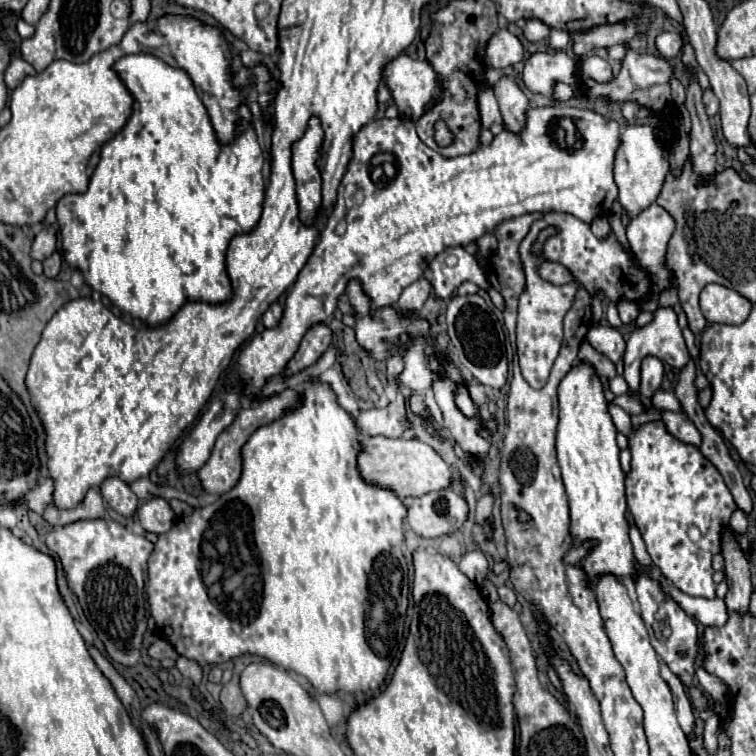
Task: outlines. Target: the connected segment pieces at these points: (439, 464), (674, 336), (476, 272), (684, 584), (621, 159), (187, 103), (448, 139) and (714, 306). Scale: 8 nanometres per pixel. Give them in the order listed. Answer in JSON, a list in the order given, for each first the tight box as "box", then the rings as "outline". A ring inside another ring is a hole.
[{"box":[357,436,453,500],"outline":[[[373,436],[361,440],[361,450],[357,456],[357,468],[361,478],[367,484],[387,488],[395,492],[401,500],[405,496],[423,496],[433,490],[447,488],[453,478],[449,466],[441,460],[441,456],[427,444],[417,438],[387,438],[387,436]]]},{"box":[623,308,689,392],"outline":[[[657,308],[653,312],[653,320],[645,326],[639,326],[633,330],[633,334],[627,340],[627,350],[623,356],[625,362],[625,372],[623,378],[627,380],[631,392],[635,392],[639,388],[639,368],[641,368],[641,360],[645,356],[669,356],[669,366],[671,368],[683,368],[685,362],[689,362],[685,358],[685,340],[681,334],[681,328],[677,324],[677,314],[673,308]]]},{"box":[425,248,491,298],"outline":[[[449,248],[435,256],[425,270],[425,278],[433,284],[439,298],[451,298],[465,280],[475,282],[483,290],[491,288],[483,268],[465,248]]]},{"box":[609,404,737,598],"outline":[[[609,404],[609,414],[617,426],[619,432],[623,432],[629,440],[631,450],[631,472],[625,478],[627,488],[627,506],[629,512],[635,518],[635,524],[641,530],[641,536],[647,544],[647,552],[653,560],[653,564],[661,570],[661,574],[677,586],[681,592],[689,596],[703,596],[703,598],[715,598],[717,584],[713,582],[713,568],[711,560],[715,554],[721,552],[721,528],[729,524],[731,512],[737,508],[729,488],[721,480],[721,474],[717,468],[699,452],[697,446],[683,444],[675,436],[671,436],[663,424],[663,420],[653,420],[647,424],[641,424],[639,428],[631,426],[631,416],[619,408],[617,404]],[[691,526],[693,538],[689,540],[687,530]]]},{"box":[615,124,669,218],"outline":[[[631,124],[621,134],[621,146],[615,156],[615,182],[619,186],[619,202],[629,218],[639,216],[639,212],[649,208],[657,200],[667,172],[669,172],[667,152],[657,142],[651,126]]]},{"box":[55,54,265,326],"outline":[[[133,54],[133,56],[123,56],[115,70],[119,72],[121,80],[125,82],[125,86],[129,88],[129,92],[135,96],[135,104],[133,104],[133,114],[129,118],[129,122],[125,124],[125,128],[113,138],[109,140],[103,150],[101,150],[101,160],[89,180],[89,188],[85,194],[67,194],[63,196],[55,210],[57,210],[57,224],[61,228],[61,246],[63,246],[63,258],[65,262],[79,270],[85,278],[85,282],[95,290],[101,292],[103,296],[107,296],[111,300],[113,306],[117,306],[123,314],[131,314],[133,318],[143,320],[147,326],[163,326],[167,324],[167,320],[171,320],[171,316],[175,316],[175,312],[185,304],[185,302],[207,302],[207,304],[221,304],[225,300],[231,298],[233,290],[231,290],[231,280],[227,276],[227,268],[225,268],[225,252],[227,246],[231,242],[233,236],[237,234],[247,234],[255,228],[255,224],[259,222],[261,216],[261,202],[265,198],[265,186],[263,186],[263,152],[257,144],[257,136],[255,130],[251,126],[251,110],[247,106],[239,108],[239,116],[241,122],[237,126],[237,138],[231,146],[219,144],[215,130],[211,126],[209,114],[203,106],[203,102],[199,100],[191,78],[187,76],[187,72],[183,72],[181,68],[173,68],[169,64],[165,64],[163,60],[151,56],[151,54]]]},{"box":[435,120,455,146],"outline":[[[437,120],[437,122],[435,122],[435,142],[437,142],[439,146],[447,146],[447,144],[453,144],[453,140],[455,140],[455,136],[453,136],[453,132],[447,128],[447,124],[445,124],[443,120]]]},{"box":[701,284,751,324],"outline":[[[707,284],[701,292],[701,310],[709,322],[741,324],[751,312],[751,302],[721,284]]]}]

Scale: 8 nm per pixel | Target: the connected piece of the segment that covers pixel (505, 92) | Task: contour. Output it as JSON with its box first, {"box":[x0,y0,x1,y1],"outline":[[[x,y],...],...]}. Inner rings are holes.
{"box":[493,78,529,134],"outline":[[[501,78],[493,90],[499,102],[499,110],[503,114],[505,128],[513,134],[519,134],[525,126],[525,114],[529,110],[527,96],[519,90],[519,86],[511,78]]]}

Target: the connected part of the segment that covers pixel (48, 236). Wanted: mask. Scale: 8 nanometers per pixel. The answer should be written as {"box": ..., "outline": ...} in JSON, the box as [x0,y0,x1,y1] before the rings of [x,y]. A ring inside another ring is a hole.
{"box":[31,226,57,260],"outline":[[[45,226],[45,228],[41,228],[41,232],[33,240],[31,258],[45,260],[55,252],[55,246],[57,246],[57,230],[53,226]]]}

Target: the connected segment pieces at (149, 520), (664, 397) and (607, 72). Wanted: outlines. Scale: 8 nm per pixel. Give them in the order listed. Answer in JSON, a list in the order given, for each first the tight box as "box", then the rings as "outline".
[{"box":[137,496,175,534],"outline":[[[159,496],[147,500],[139,508],[137,514],[139,514],[143,530],[147,530],[147,532],[163,534],[163,532],[169,532],[171,526],[175,524],[175,512],[171,510],[169,502],[165,498],[159,498]]]},{"box":[653,390,681,412],"outline":[[[659,390],[659,392],[655,392],[653,394],[653,406],[655,408],[659,408],[659,410],[673,410],[673,412],[679,412],[681,410],[681,404],[679,404],[679,400],[675,398],[675,394],[673,392],[663,392],[663,390]]]},{"box":[581,56,613,84],"outline":[[[587,56],[583,62],[581,62],[581,72],[599,82],[599,84],[607,84],[613,80],[613,72],[611,72],[611,64],[599,56]]]}]

